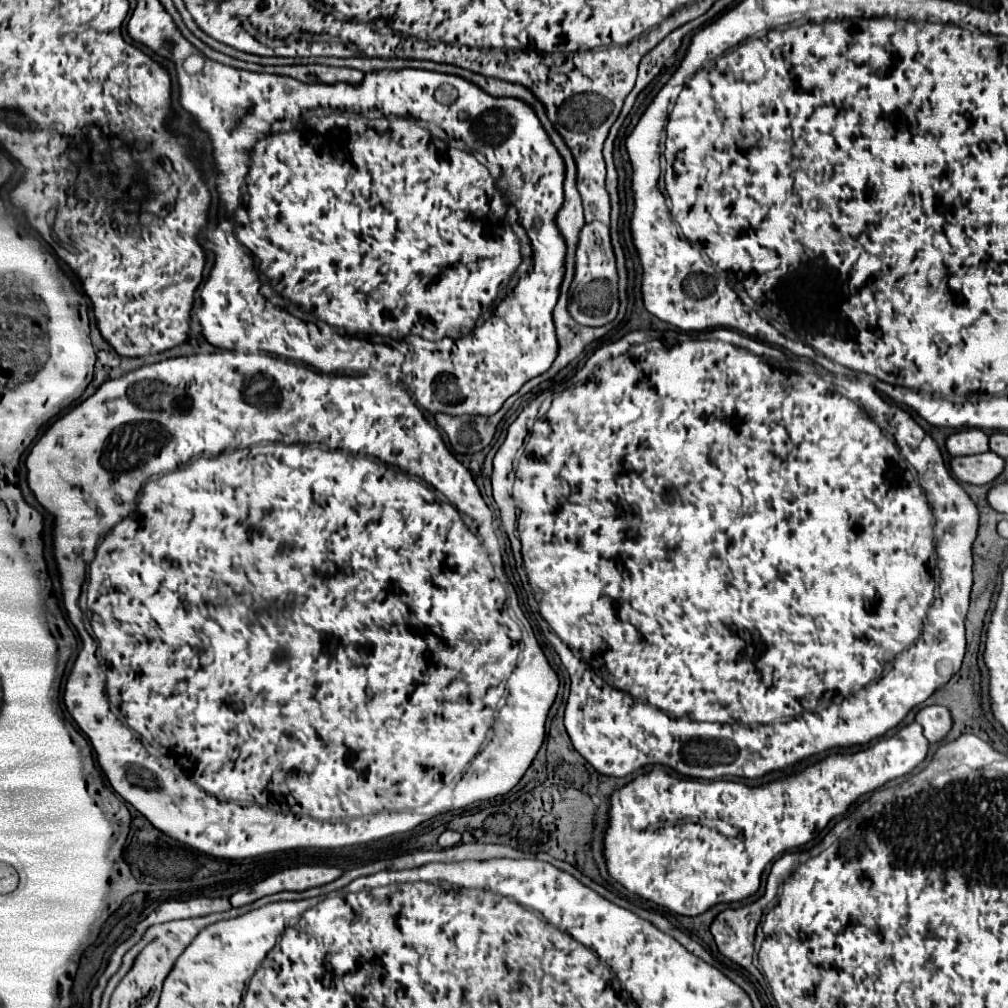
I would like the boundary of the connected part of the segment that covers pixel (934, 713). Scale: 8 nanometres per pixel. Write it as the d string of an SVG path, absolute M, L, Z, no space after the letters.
M930 705L920 709L916 721L924 727L924 737L930 743L940 743L952 729L952 715L942 705Z

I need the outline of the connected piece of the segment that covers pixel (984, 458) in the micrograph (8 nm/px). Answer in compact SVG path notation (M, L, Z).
M992 451L968 457L954 457L950 463L954 475L972 485L992 483L1004 471L1004 459Z

